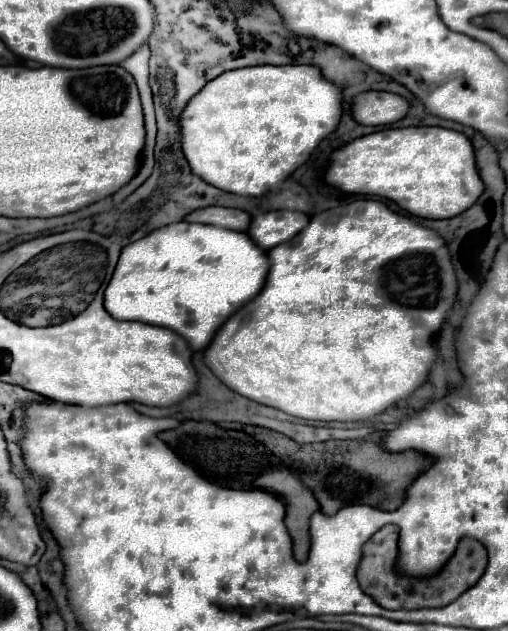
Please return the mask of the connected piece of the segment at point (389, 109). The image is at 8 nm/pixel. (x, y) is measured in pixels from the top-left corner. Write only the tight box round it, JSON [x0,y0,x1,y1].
[354,92,410,126]

